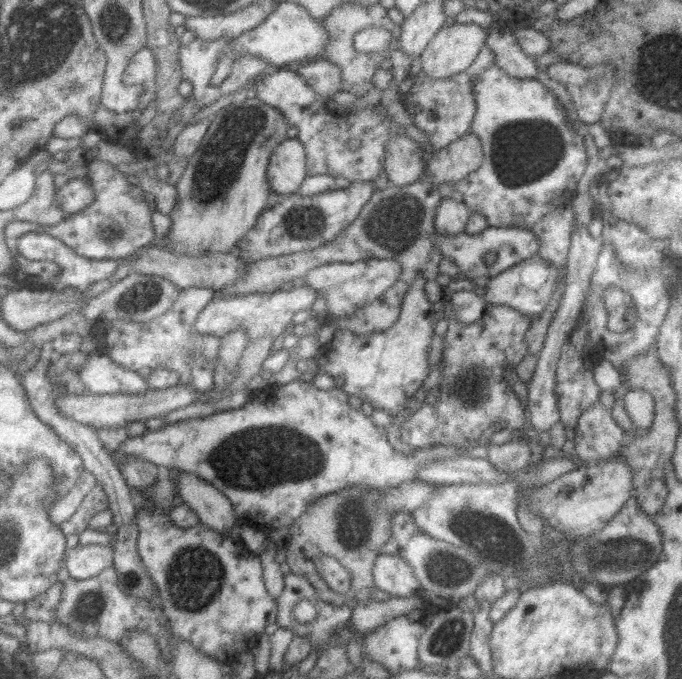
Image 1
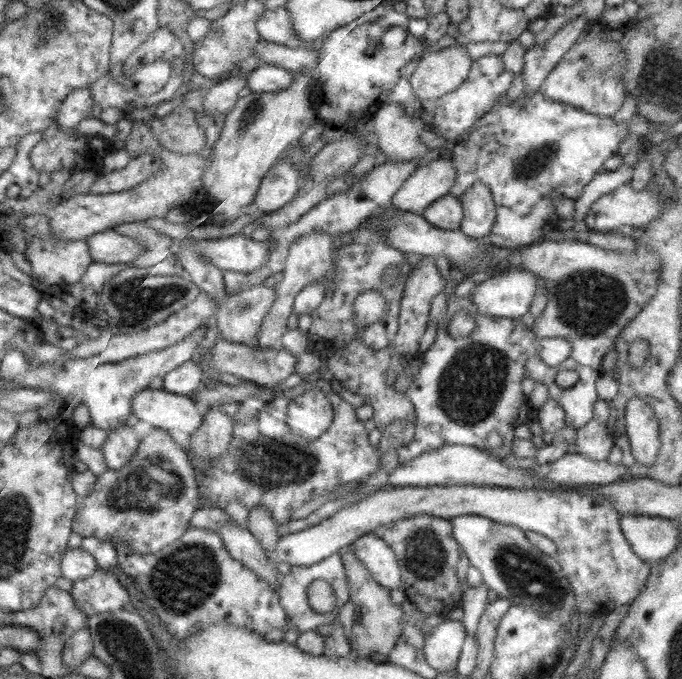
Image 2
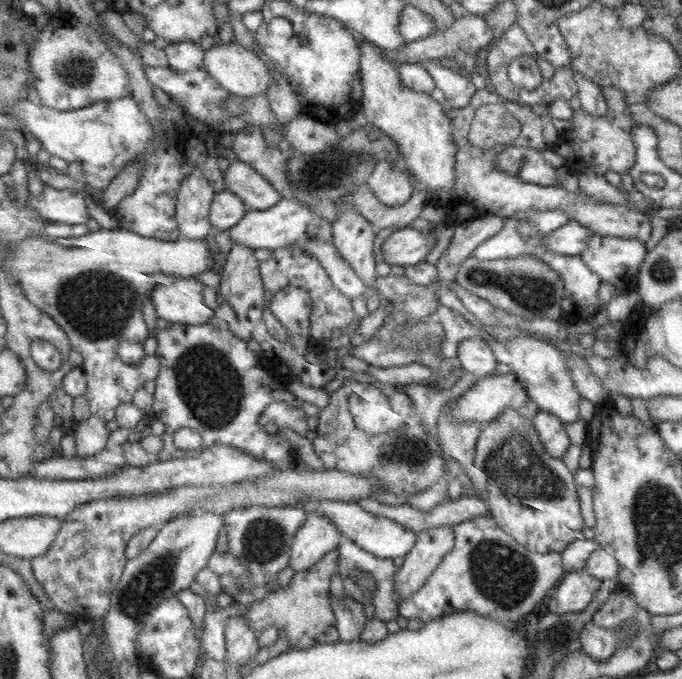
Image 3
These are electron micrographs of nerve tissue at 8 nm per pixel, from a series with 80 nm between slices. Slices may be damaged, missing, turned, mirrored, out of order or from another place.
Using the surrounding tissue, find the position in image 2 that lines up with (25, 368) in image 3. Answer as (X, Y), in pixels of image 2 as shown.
(659, 372)

